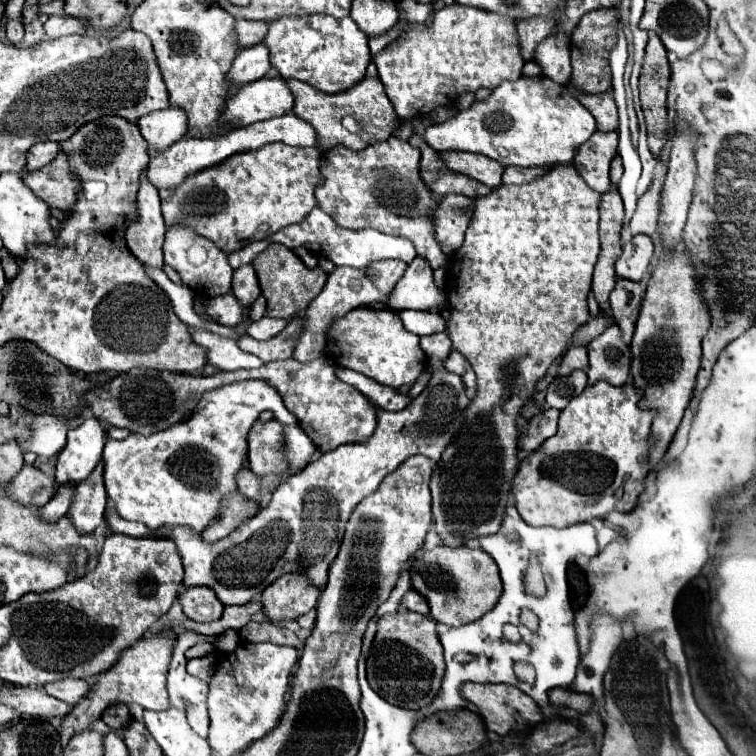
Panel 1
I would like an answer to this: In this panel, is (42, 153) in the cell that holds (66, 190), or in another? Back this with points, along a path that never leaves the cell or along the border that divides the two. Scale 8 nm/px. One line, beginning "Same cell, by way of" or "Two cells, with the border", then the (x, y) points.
Two cells, with the border (25, 173), (36, 171), (48, 165), (53, 159), (58, 157), (61, 151)

